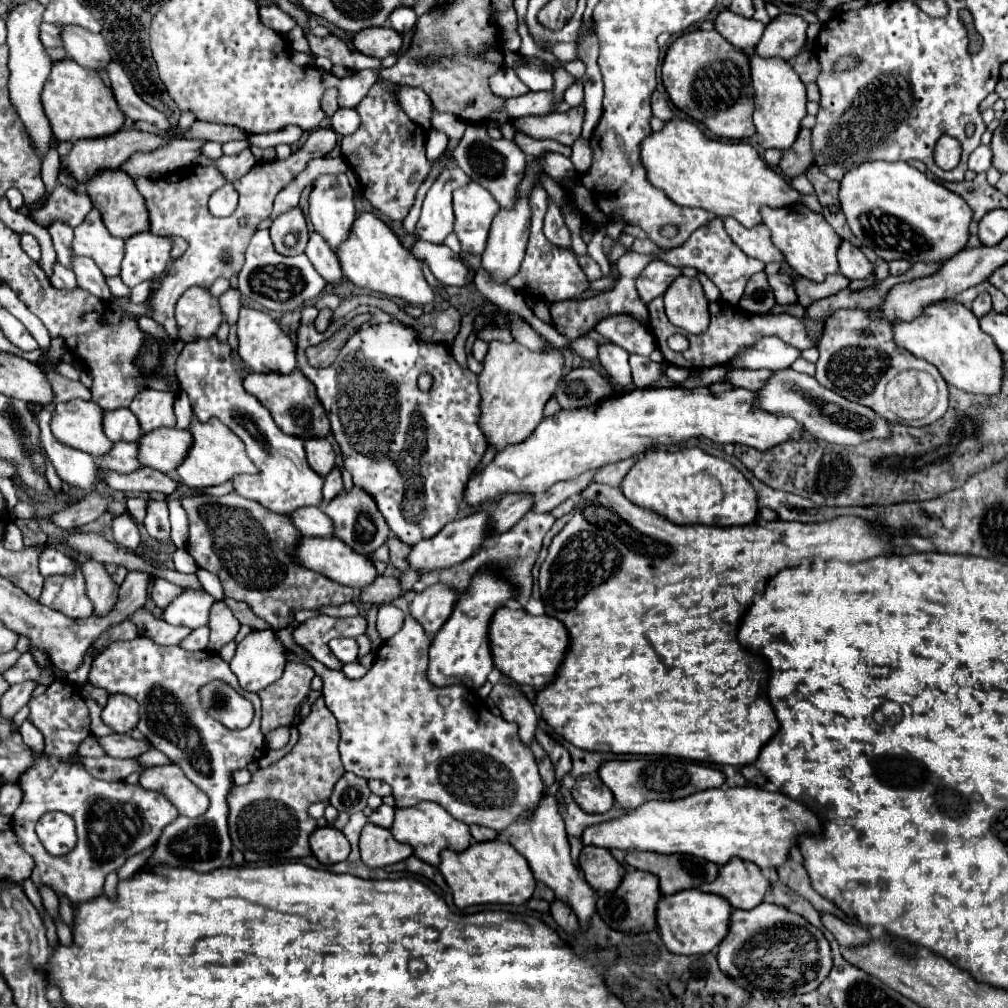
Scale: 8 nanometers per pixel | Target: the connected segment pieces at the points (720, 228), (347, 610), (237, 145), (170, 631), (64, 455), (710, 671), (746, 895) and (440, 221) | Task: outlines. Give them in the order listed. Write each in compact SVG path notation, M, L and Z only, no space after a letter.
M720 217L712 219L708 225L702 225L700 229L696 229L690 239L676 247L676 249L670 249L670 251L660 251L650 239L636 239L634 245L632 245L632 251L636 253L644 253L644 255L656 255L660 261L668 263L668 265L674 265L674 267L694 267L696 271L704 273L722 293L722 299L728 301L730 305L738 305L740 297L744 295L744 289L746 289L746 283L748 279L754 275L754 273L760 273L764 271L764 263L758 261L758 259L752 259L748 255L744 255L734 243L732 239L728 237L726 229L724 229L724 221Z
M350 601L350 603L344 603L344 605L340 605L340 607L320 609L320 613L330 615L330 617L354 617L354 615L358 615L358 607L356 607L354 601Z
M230 141L230 143L222 145L222 151L224 151L224 155L238 155L240 151L244 151L248 147L250 147L248 141Z
M140 607L136 613L132 613L128 621L136 625L140 637L148 637L158 645L178 645L190 633L188 627L174 627L168 625L166 621L156 619L146 607Z
M42 409L38 413L40 423L40 439L46 455L50 457L50 463L54 465L58 477L80 489L80 491L92 491L98 483L98 467L92 455L64 447L50 431L50 417L52 413L48 409Z
M590 483L576 499L574 517L568 525L552 539L548 557L540 567L540 591L546 613L562 621L570 633L570 649L556 675L556 679L538 691L536 705L542 717L556 733L566 737L572 745L588 751L612 751L612 753L632 753L632 755L674 755L700 763L732 765L744 767L758 759L762 747L778 733L778 719L768 699L768 663L748 653L738 641L740 621L752 605L752 599L764 593L768 579L788 567L812 565L816 559L842 559L848 563L872 559L876 555L894 555L898 547L894 545L894 533L880 523L862 517L834 517L822 523L788 523L788 521L760 521L744 527L706 527L706 525L672 525L662 515L648 513L646 509L630 503L620 489Z
M732 859L720 867L720 877L708 883L706 891L724 897L736 909L752 909L762 903L768 887L768 879L756 865Z
M444 169L430 191L426 193L422 215L416 225L416 235L430 243L444 243L444 239L452 233L454 213L452 213L452 191L468 185L472 179L460 169Z

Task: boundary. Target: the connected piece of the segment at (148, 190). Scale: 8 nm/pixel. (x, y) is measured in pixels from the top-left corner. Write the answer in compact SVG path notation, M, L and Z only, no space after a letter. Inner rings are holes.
M190 165L188 169L180 169L176 173L168 173L160 179L136 179L136 187L146 199L146 207L150 213L150 231L156 235L180 235L188 241L188 251L172 263L172 269L162 279L162 287L156 291L152 299L152 313L150 317L158 321L166 333L176 339L176 321L172 317L176 301L188 291L190 287L210 289L218 277L230 279L240 273L244 265L244 253L252 233L256 233L260 221L248 221L246 227L238 227L238 221L220 221L218 217L208 213L208 199L210 195L226 183L222 173L216 167L202 167ZM210 247L214 249L214 257L210 257ZM222 253L234 253L230 265L222 261Z

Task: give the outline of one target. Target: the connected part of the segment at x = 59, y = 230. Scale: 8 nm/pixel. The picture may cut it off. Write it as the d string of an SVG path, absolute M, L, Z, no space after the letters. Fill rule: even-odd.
M52 223L48 227L52 241L54 241L54 249L58 253L58 263L64 265L66 269L72 269L72 227L64 225L64 223Z

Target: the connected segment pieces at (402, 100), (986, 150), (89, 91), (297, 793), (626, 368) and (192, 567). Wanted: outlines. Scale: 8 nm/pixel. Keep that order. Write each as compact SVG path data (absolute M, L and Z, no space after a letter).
M400 87L398 89L398 103L400 107L408 113L408 117L412 121L416 121L418 125L422 125L424 129L430 129L432 123L432 101L428 101L428 97L424 95L424 91L420 89L412 89L412 87Z
M980 145L968 159L968 167L976 173L988 171L992 167L992 149L990 145Z
M72 59L52 63L48 85L42 91L42 105L44 109L48 109L48 119L54 127L52 131L58 141L102 137L108 133L116 133L124 125L124 115L118 109L112 91L102 83L100 75L92 69L76 65L76 61Z
M318 697L310 715L298 723L300 739L288 755L266 769L252 773L252 781L242 787L232 787L228 795L230 805L230 837L246 861L280 861L310 855L308 837L316 829L316 821L308 815L308 805L328 801L334 783L344 773L340 765L336 717Z
M600 345L600 363L608 373L608 381L612 385L630 387L630 365L628 365L628 353L618 345Z
M185 547L177 548L173 555L173 562L177 571L186 574L195 573L198 566Z

